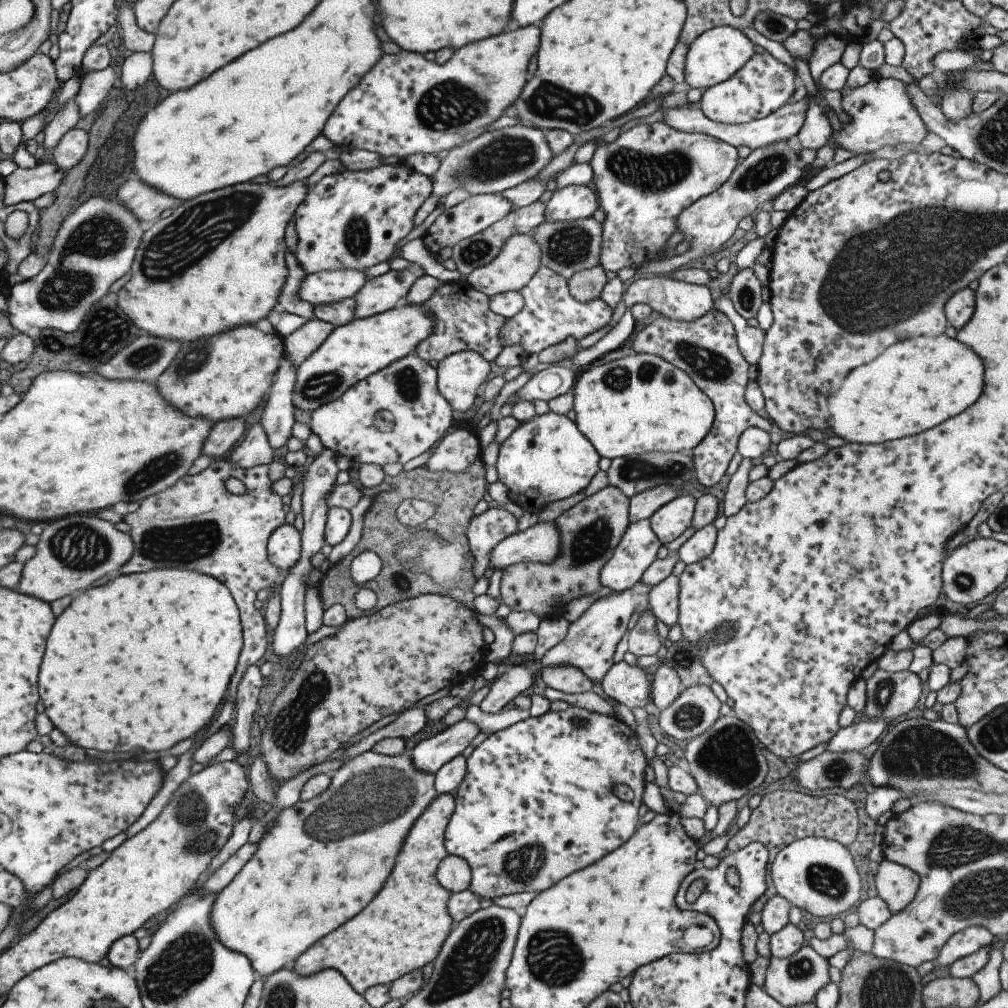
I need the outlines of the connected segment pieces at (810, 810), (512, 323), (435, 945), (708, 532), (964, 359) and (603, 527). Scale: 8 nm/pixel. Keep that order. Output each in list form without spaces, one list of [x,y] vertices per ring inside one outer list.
[[[775,790],[767,792],[761,798],[759,806],[753,808],[749,821],[741,828],[729,834],[726,849],[737,851],[750,843],[760,843],[768,853],[768,865],[775,856],[790,843],[806,837],[824,837],[846,847],[855,840],[858,830],[856,807],[851,800],[827,794],[826,796],[807,796],[801,792]]]
[[[540,266],[533,277],[519,290],[524,301],[523,309],[506,324],[500,332],[502,344],[517,344],[526,355],[538,354],[541,350],[566,340],[569,336],[581,339],[606,326],[612,309],[598,297],[590,302],[576,302],[569,294],[566,281],[551,270]]]
[[[448,793],[437,795],[430,802],[407,832],[383,887],[361,910],[361,913],[330,934],[323,936],[294,961],[292,972],[296,976],[307,977],[326,969],[332,969],[347,980],[354,992],[362,995],[376,985],[389,986],[401,976],[421,969],[437,957],[443,942],[453,929],[453,922],[448,918],[446,912],[450,893],[439,885],[435,877],[439,862],[447,855],[443,847],[444,831],[453,810],[454,799]]]
[[[711,523],[693,532],[693,536],[674,553],[677,560],[685,565],[692,565],[708,557],[716,542],[716,532]]]
[[[943,333],[937,337],[918,337],[903,340],[881,352],[871,364],[851,370],[839,387],[826,397],[830,428],[835,437],[846,443],[875,445],[894,439],[920,434],[934,428],[947,418],[963,413],[981,395],[984,384],[982,361],[956,339]]]
[[[609,485],[563,512],[553,522],[559,538],[556,558],[552,563],[526,561],[507,566],[501,572],[499,602],[507,606],[510,611],[529,612],[535,614],[541,620],[562,612],[570,601],[596,592],[601,587],[599,581],[600,570],[611,559],[615,546],[618,546],[621,536],[630,524],[628,522],[629,504],[629,499]]]

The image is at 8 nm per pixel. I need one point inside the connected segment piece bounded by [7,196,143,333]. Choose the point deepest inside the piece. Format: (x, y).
(94, 246)

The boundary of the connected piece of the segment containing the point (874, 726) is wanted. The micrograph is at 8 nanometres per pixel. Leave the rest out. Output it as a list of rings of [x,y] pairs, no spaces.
[[[865,720],[840,728],[828,741],[826,750],[833,753],[859,752],[873,743],[889,721]]]

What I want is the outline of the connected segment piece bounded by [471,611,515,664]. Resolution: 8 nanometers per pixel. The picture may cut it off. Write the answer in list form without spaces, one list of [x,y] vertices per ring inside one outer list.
[[[474,611],[471,612],[480,626],[489,628],[494,635],[493,642],[485,650],[483,662],[500,664],[501,660],[510,654],[510,645],[515,634],[505,627],[503,619],[498,619],[494,614],[483,616]]]

